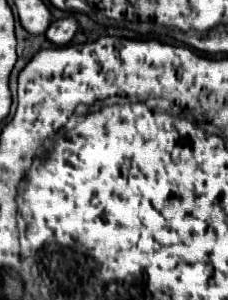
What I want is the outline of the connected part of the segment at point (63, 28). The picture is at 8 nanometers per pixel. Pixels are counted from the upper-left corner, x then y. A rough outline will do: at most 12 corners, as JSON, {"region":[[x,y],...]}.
{"region":[[75,17],[57,19],[45,31],[53,45],[67,45],[75,31]]}

